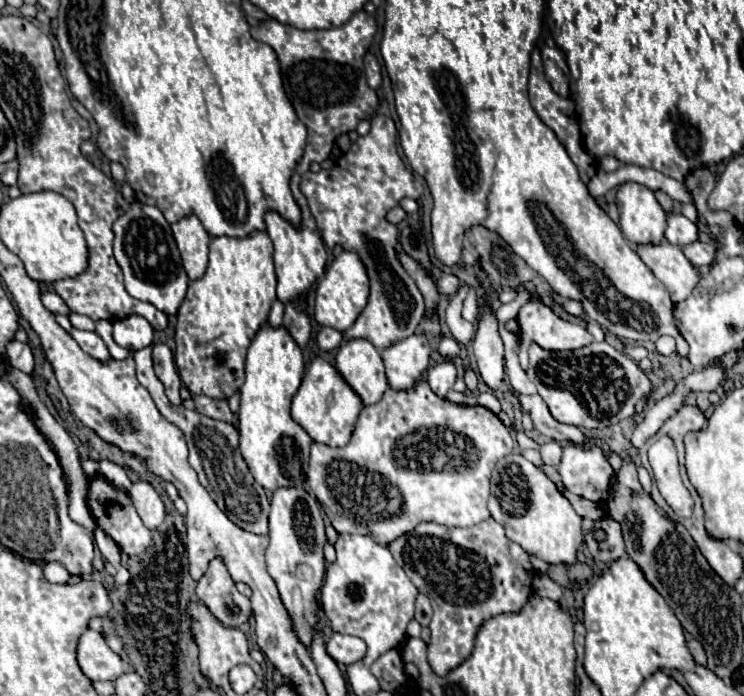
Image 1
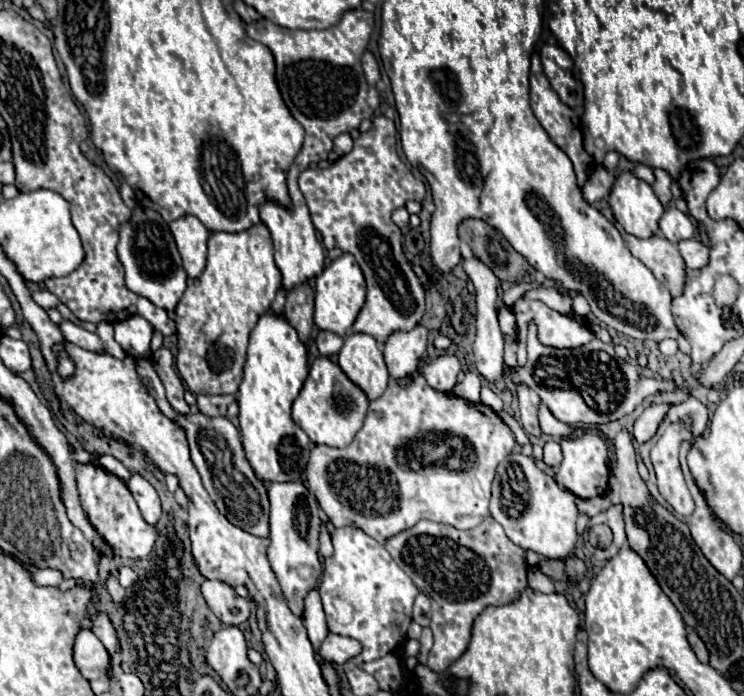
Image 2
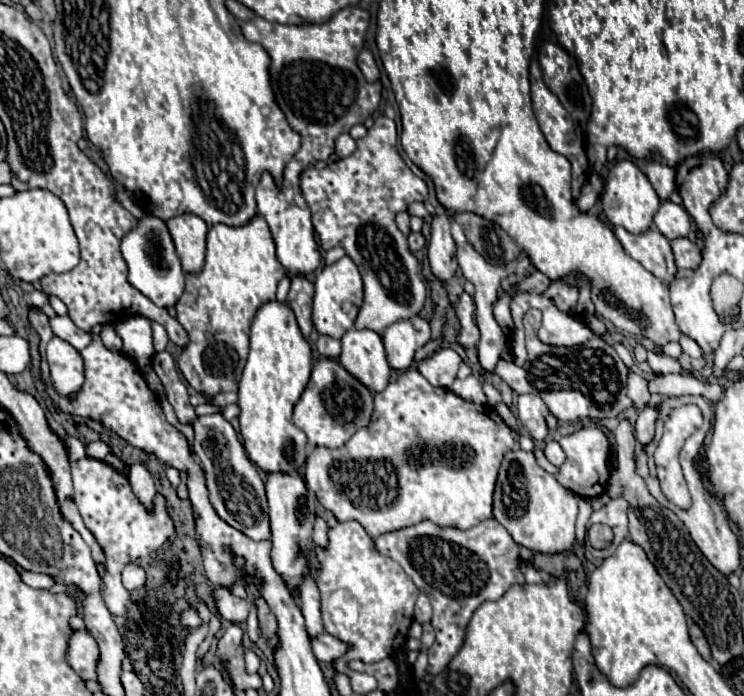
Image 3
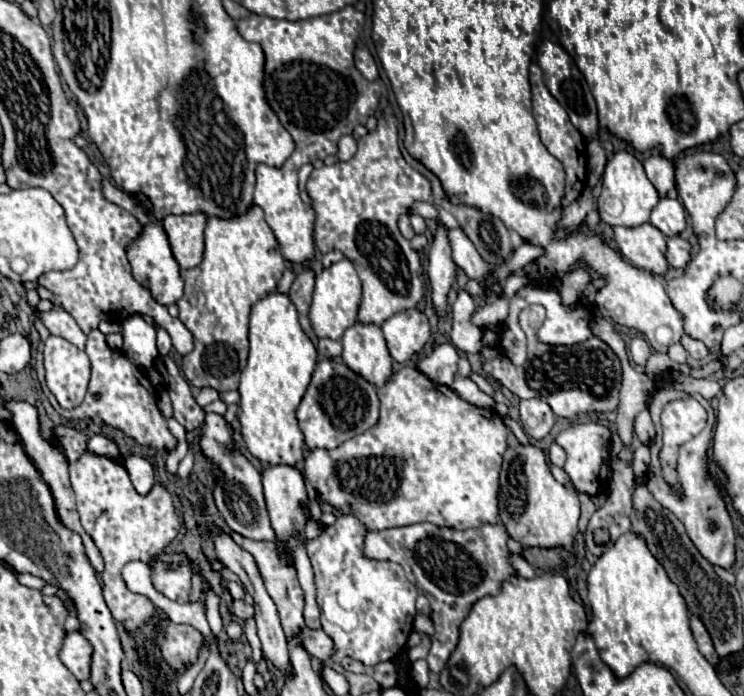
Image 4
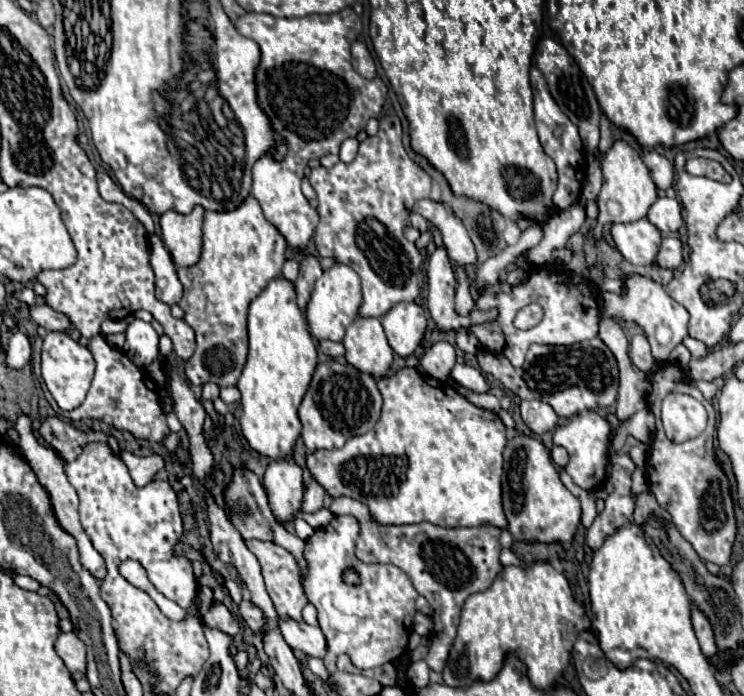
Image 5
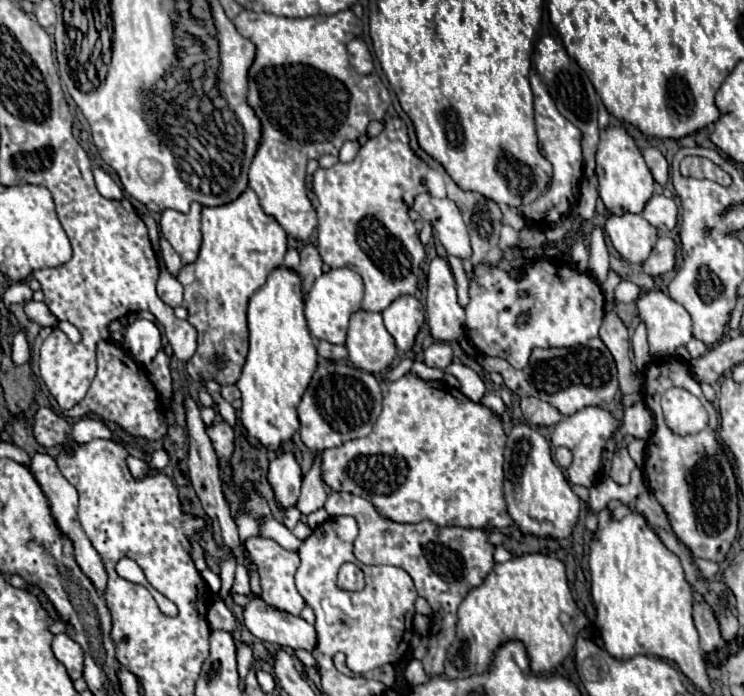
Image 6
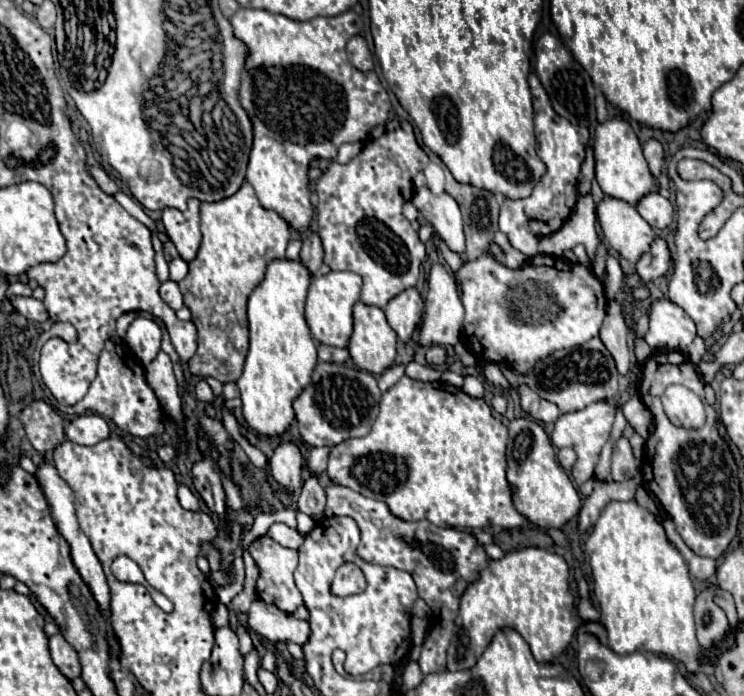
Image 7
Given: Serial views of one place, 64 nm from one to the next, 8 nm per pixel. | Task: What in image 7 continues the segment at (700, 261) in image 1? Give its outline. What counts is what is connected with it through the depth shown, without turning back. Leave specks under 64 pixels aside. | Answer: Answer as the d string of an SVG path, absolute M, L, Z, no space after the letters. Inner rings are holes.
M656 238L652 242L650 250L644 256L640 256L640 260L636 262L636 274L644 282L664 276L668 272L668 268L670 268L670 250L662 238Z

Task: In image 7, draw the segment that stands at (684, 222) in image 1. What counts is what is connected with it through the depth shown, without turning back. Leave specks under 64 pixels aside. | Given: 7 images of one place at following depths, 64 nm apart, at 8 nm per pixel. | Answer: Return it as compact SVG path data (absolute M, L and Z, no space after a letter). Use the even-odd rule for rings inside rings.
M650 192L636 204L638 214L652 226L652 228L668 228L672 224L672 204L670 200L662 198L658 192Z

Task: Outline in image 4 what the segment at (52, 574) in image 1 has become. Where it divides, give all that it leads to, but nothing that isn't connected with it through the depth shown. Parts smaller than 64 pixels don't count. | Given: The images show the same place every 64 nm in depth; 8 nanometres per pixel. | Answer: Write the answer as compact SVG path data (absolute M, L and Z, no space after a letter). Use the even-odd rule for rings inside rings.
M18 574L18 582L22 586L28 586L28 588L34 588L34 590L40 590L42 586L46 586L46 582L42 578L36 578L32 574Z

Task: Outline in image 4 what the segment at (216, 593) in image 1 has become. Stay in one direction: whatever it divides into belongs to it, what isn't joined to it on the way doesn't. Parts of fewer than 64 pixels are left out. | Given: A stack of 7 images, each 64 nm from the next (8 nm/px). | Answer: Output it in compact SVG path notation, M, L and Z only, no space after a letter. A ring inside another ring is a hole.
M234 600L234 604L232 604L232 612L234 612L240 620L254 618L254 606L246 604L244 600Z

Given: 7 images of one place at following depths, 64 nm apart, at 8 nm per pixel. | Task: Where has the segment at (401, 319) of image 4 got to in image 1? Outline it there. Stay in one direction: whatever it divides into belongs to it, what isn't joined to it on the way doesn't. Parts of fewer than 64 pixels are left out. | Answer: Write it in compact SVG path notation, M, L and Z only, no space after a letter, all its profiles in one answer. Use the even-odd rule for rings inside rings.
M412 334L408 340L398 340L396 344L382 350L382 360L386 366L388 384L394 390L412 388L416 380L428 370L430 364L430 344L424 334Z

